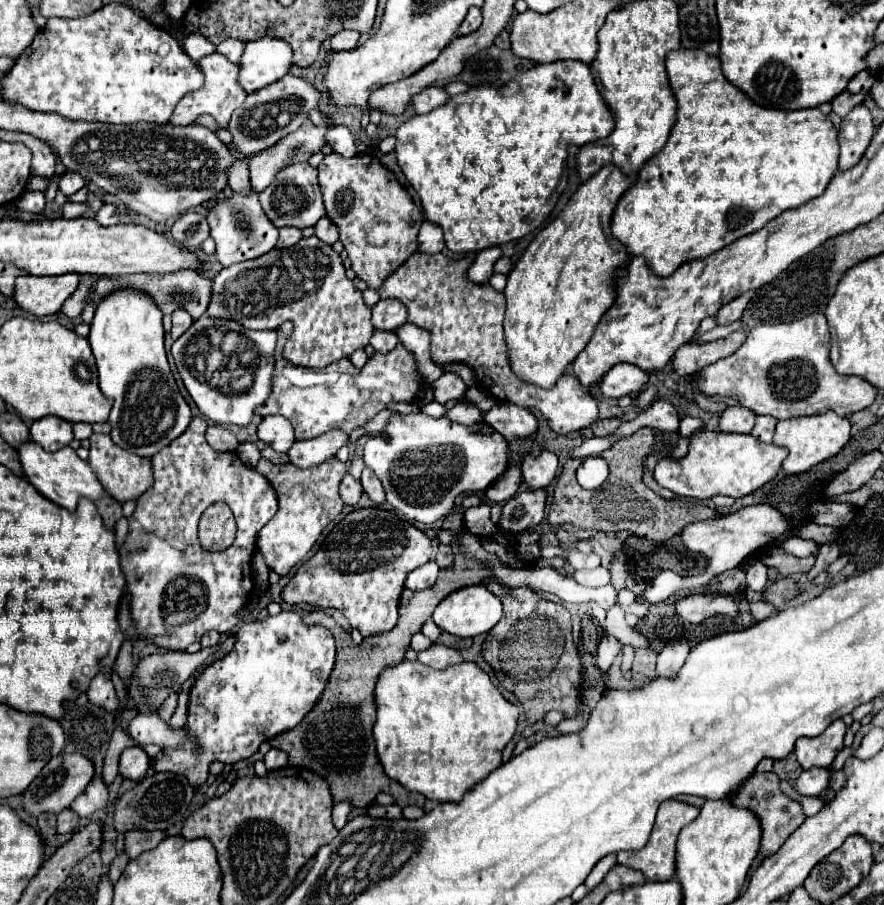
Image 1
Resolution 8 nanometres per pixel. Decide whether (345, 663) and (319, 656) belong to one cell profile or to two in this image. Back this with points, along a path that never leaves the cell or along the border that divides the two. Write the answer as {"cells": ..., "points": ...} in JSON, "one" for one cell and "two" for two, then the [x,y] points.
{"cells":"two","points":[[320,698],[334,669],[337,648],[332,633],[325,626],[308,626],[303,621]]}

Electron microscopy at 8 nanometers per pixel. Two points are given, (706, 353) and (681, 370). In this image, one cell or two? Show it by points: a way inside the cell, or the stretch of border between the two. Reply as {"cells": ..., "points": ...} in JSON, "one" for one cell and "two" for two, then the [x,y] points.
{"cells":"one","points":[[682,364]]}

